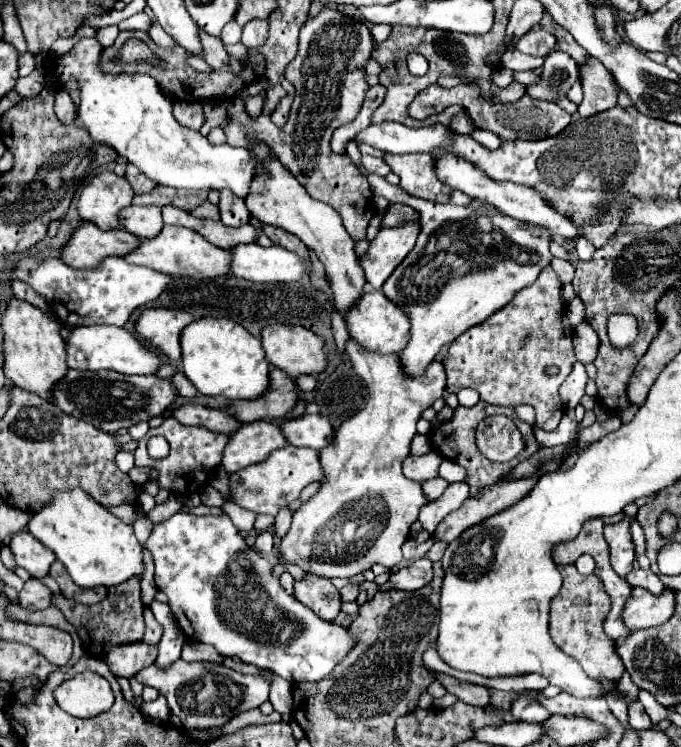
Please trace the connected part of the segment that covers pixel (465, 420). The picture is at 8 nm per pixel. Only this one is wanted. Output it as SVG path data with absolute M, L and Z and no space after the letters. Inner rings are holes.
M483 401L478 402L473 407L458 406L452 414L450 420L442 422L438 428L432 428L430 432L430 446L432 450L440 452L446 460L452 460L452 462L458 462L460 466L468 468L468 484L470 486L488 486L492 482L496 482L503 474L508 472L510 468L518 465L520 460L528 458L530 454L534 454L538 450L538 442L534 434L532 434L532 428L527 423L517 419L514 408L504 406L494 406L487 404ZM505 413L505 416L511 418L518 430L520 430L524 439L524 449L514 459L509 462L490 462L483 454L478 450L476 446L476 426L486 418L486 416L494 416L494 414Z

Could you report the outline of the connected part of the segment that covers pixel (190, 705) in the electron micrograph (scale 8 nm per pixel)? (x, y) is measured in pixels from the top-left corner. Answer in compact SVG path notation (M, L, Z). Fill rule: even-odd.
M176 660L166 670L148 666L138 674L134 674L134 678L140 684L152 686L168 698L170 710L180 718L184 728L220 728L240 712L258 708L268 700L274 676L276 674L272 670L262 668L258 670L258 674L240 674L218 662L184 662L184 660Z

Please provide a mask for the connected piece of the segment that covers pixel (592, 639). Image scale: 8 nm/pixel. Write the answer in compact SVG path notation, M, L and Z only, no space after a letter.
M574 564L558 566L564 586L550 602L550 636L564 654L574 658L590 678L618 680L624 672L624 664L614 650L614 640L606 638L602 624L610 612L610 596L604 592L604 584L596 574L584 576Z

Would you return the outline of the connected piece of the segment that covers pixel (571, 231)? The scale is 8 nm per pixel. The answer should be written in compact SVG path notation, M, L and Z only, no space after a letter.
M448 154L436 158L434 172L436 172L438 180L448 184L450 188L464 192L470 198L478 198L478 200L482 200L486 204L492 204L492 206L496 206L498 210L502 210L504 214L508 214L508 216L512 216L516 220L522 220L522 222L528 222L528 224L536 224L536 226L546 226L546 228L552 230L552 234L560 236L560 238L578 238L580 236L576 226L566 216L562 216L560 212L554 212L552 206L532 188L526 188L526 186L520 186L520 184L512 184L512 182L496 182L488 174L472 168L472 164L468 164L466 160L460 160L460 158L448 156Z

